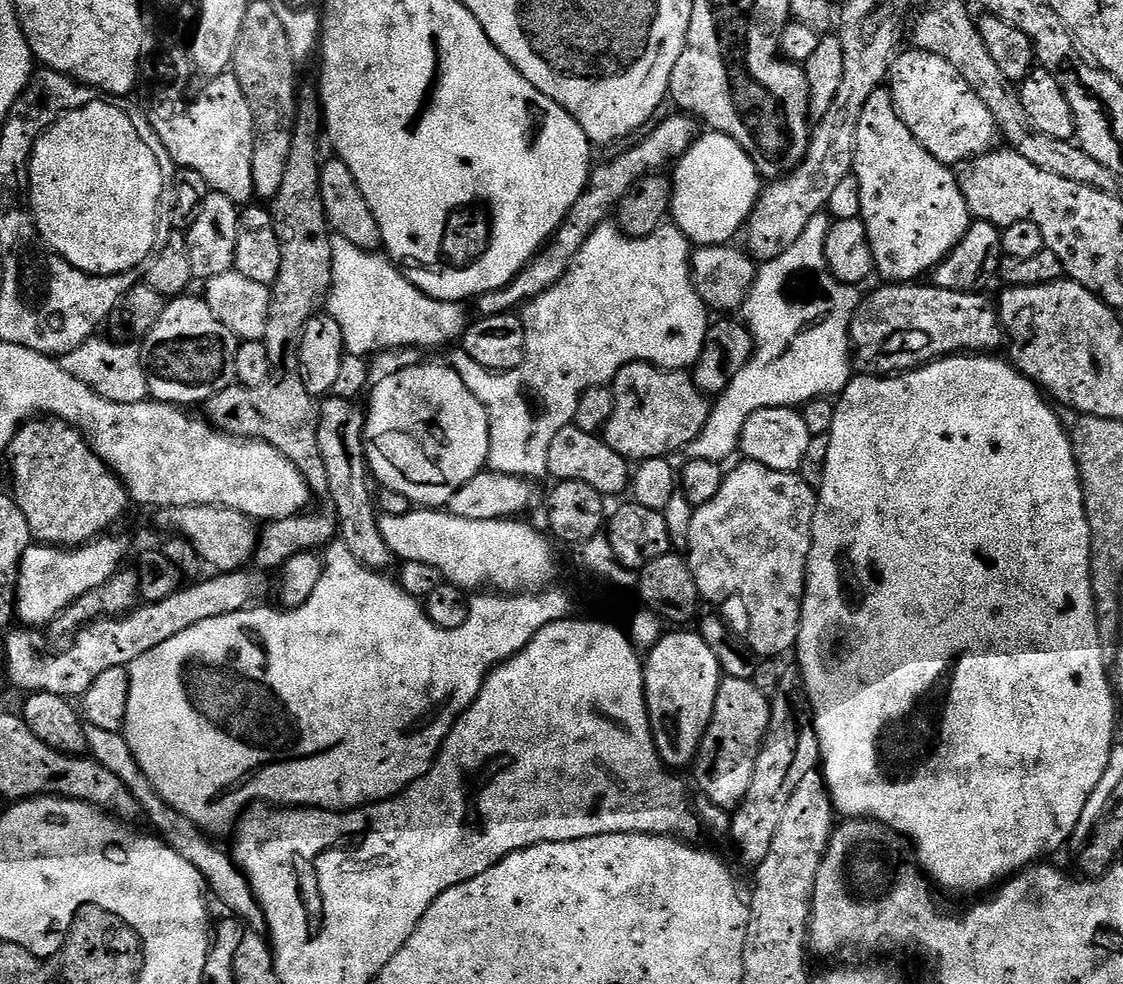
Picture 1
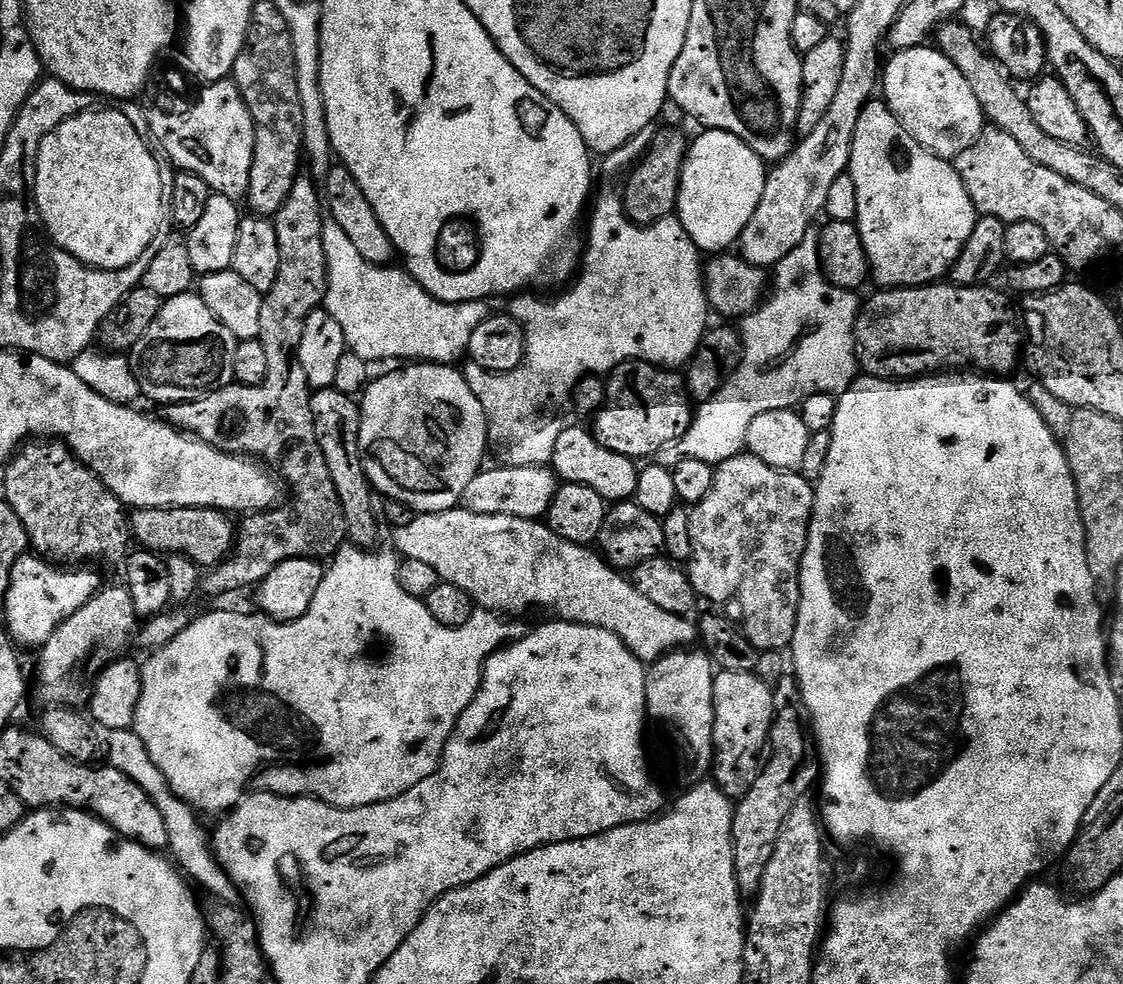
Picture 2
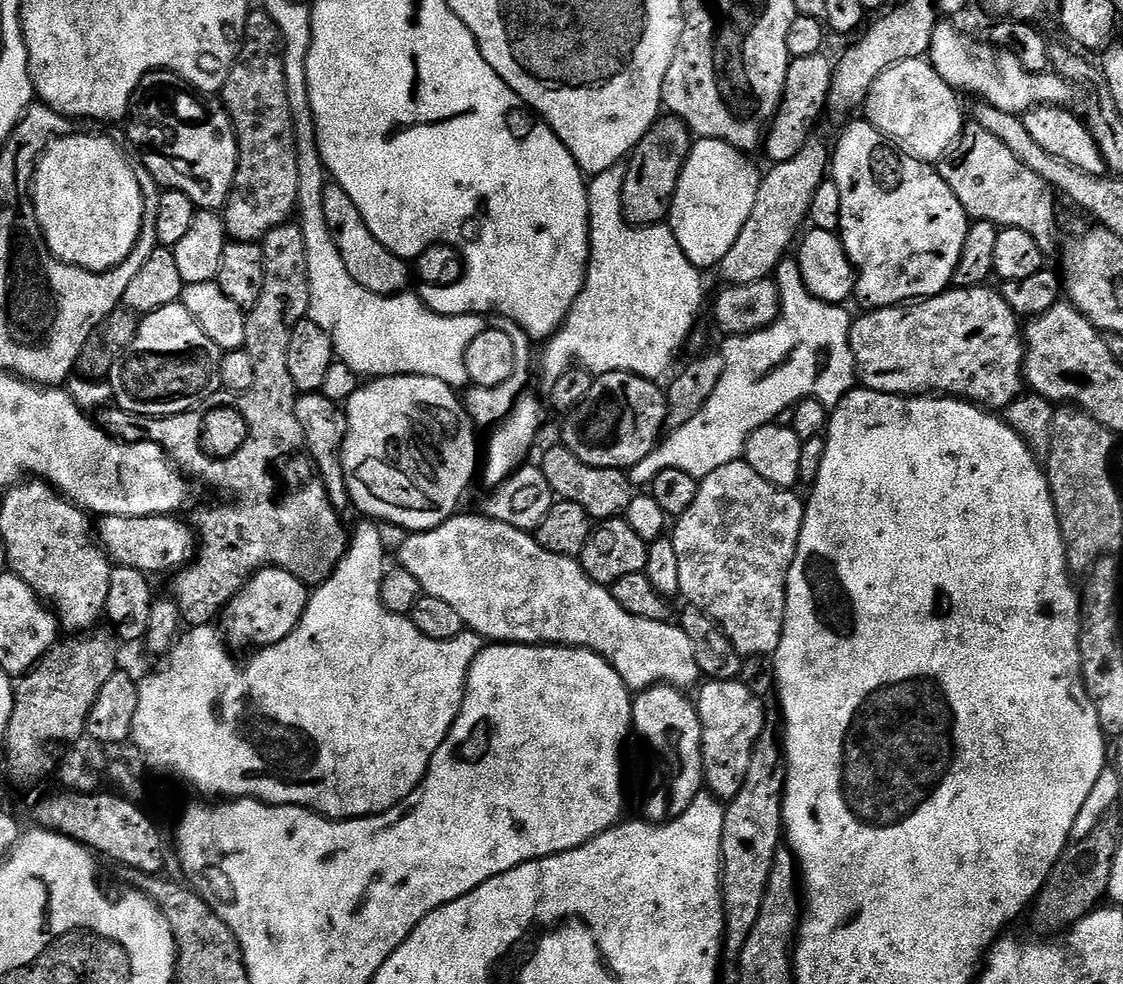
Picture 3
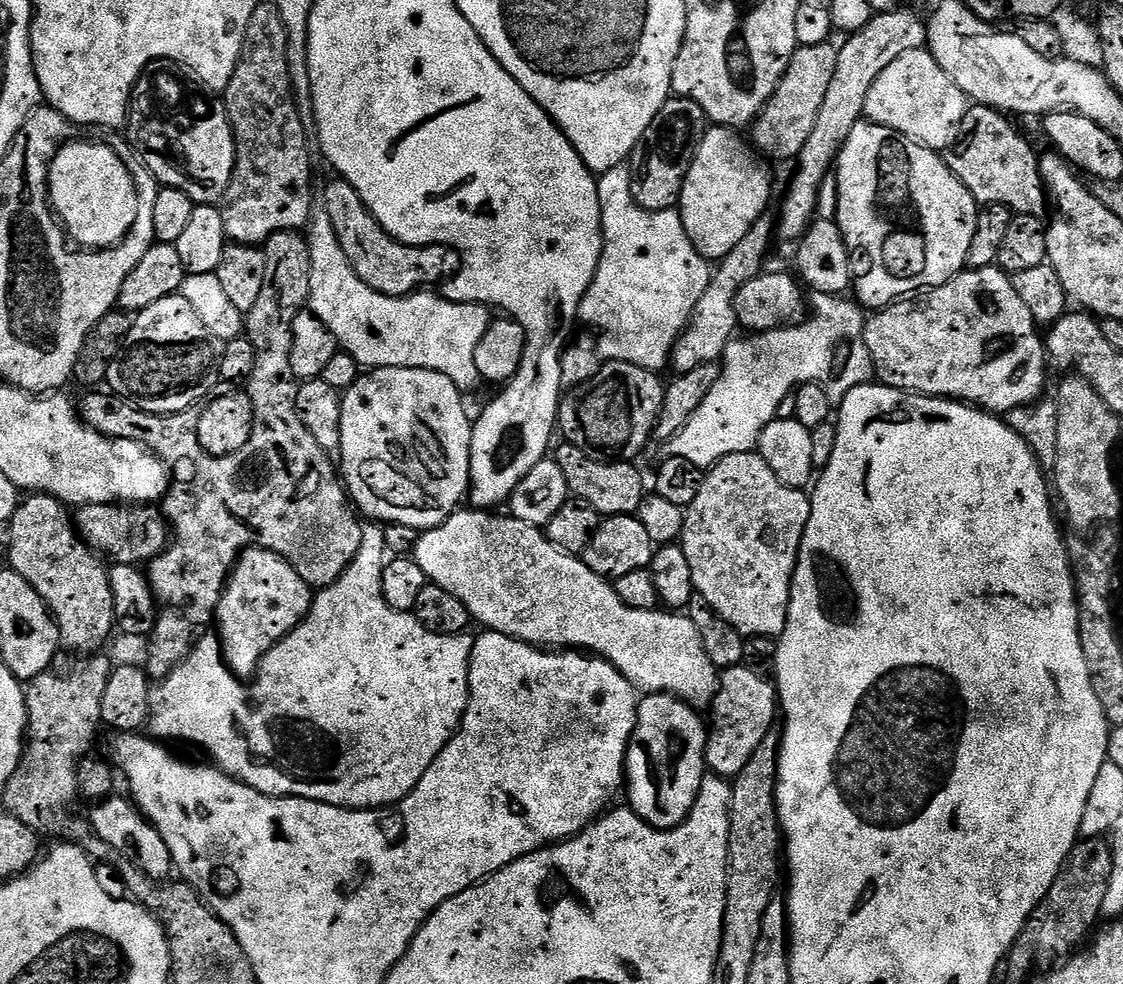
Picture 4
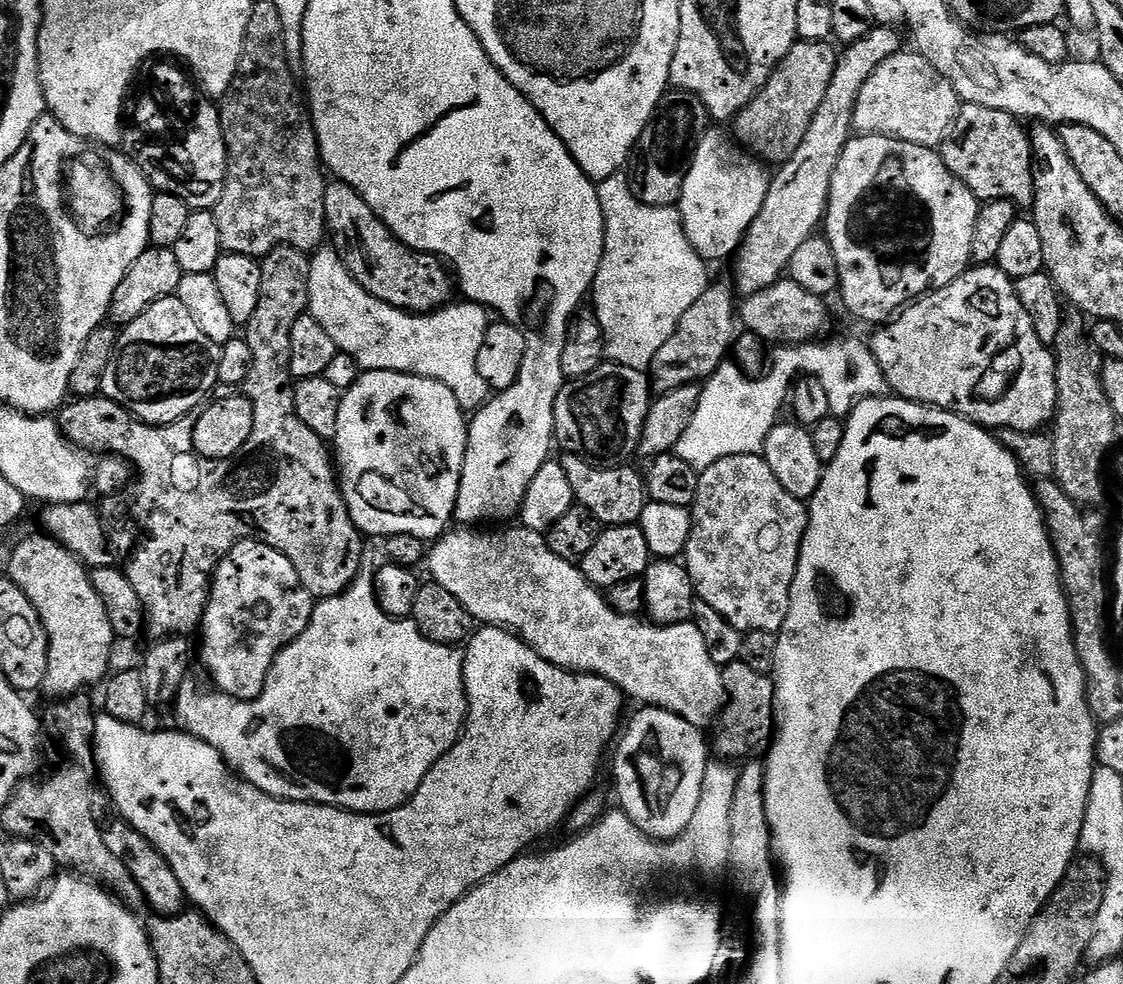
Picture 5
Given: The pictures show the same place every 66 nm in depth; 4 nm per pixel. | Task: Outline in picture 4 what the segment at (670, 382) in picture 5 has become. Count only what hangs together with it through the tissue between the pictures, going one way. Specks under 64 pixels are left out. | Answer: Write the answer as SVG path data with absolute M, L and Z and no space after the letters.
M761 218L750 229L740 244L733 246L728 256L715 269L711 282L706 286L702 298L698 298L698 306L688 319L688 325L684 327L676 344L672 348L670 368L673 373L679 374L696 369L697 366L715 364L721 359L728 343L734 339L738 332L736 322L736 295L738 290L746 283L759 276L765 267L764 255L774 240L774 224L768 218Z

